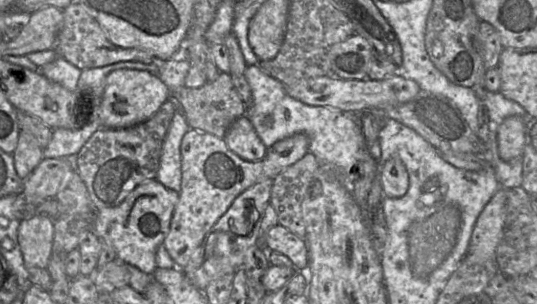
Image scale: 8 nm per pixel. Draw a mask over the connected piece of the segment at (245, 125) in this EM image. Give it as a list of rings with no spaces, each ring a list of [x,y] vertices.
[[[246,115],[236,119],[223,138],[228,148],[245,161],[262,160],[268,149]]]

